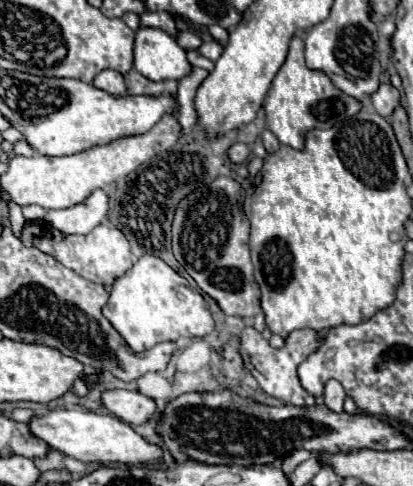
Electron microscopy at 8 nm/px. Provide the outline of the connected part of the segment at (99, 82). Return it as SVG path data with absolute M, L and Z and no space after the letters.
M103 70L103 72L99 72L95 76L95 80L93 80L93 86L101 88L105 92L111 92L113 96L119 96L119 94L125 94L127 92L123 74L119 74L115 70Z

